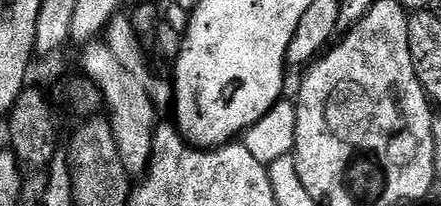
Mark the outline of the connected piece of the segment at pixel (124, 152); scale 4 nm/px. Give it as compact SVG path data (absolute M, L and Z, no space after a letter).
M93 40L83 47L80 54L80 66L83 77L89 78L98 86L104 97L104 110L110 128L114 132L114 144L118 144L118 156L122 156L124 171L130 176L140 176L148 169L152 161L154 132L158 125L158 107L146 96L146 88L118 64L114 52L103 41Z

